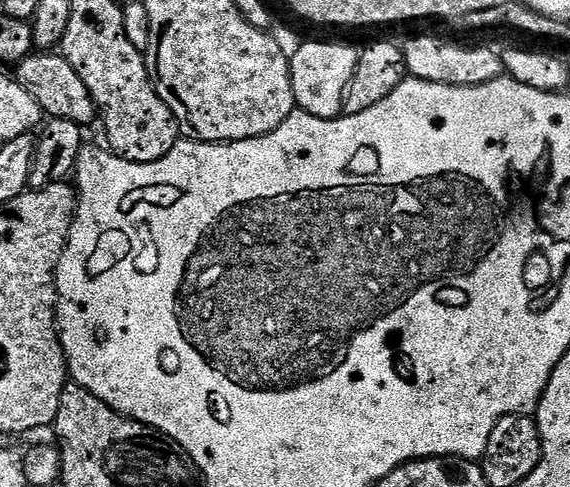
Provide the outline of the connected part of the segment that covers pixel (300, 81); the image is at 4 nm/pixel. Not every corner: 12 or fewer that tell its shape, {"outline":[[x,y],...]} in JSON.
{"outline":[[344,43],[291,52],[297,108],[339,119],[359,60]]}

